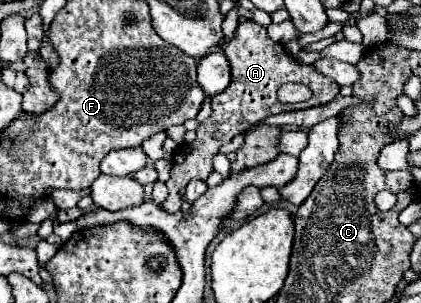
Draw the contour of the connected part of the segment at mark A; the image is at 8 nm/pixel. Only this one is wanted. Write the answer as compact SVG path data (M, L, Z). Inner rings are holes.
M244 21L236 27L236 33L232 39L222 39L220 47L224 55L230 61L230 73L232 81L230 85L212 97L212 115L202 121L196 129L196 139L194 143L182 143L176 147L174 157L172 157L172 171L170 179L166 181L168 185L168 199L162 203L162 209L168 213L176 213L182 207L182 197L180 191L188 185L192 179L206 181L208 175L214 171L212 169L212 159L220 151L224 143L228 143L234 135L244 133L250 125L256 125L268 115L276 113L286 113L286 111L298 111L298 109L308 109L308 107L318 107L324 103L330 103L340 87L332 79L320 75L312 65L298 63L282 43L276 43L268 37L264 27L258 27L254 21ZM286 83L302 83L312 89L310 101L296 103L296 105L286 105L278 101L278 89Z

